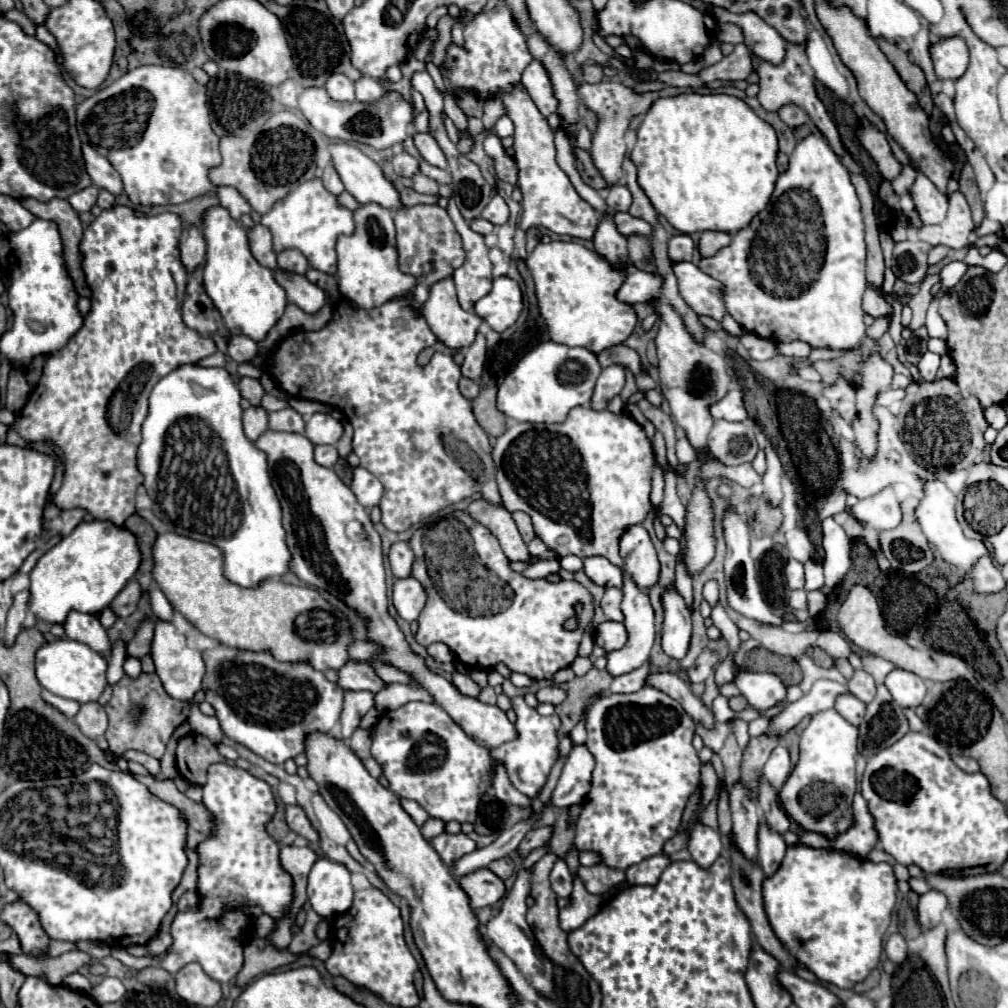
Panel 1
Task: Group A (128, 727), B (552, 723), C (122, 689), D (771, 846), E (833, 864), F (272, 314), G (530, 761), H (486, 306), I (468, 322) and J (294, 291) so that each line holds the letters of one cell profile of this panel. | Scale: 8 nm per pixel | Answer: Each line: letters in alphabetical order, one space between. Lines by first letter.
A C
B G
D
E
F
H
I
J

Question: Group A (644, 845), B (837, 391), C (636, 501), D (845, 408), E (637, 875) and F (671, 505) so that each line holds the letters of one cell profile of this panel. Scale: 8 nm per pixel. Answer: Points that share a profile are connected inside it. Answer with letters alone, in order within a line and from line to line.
A
B D
C
E
F

